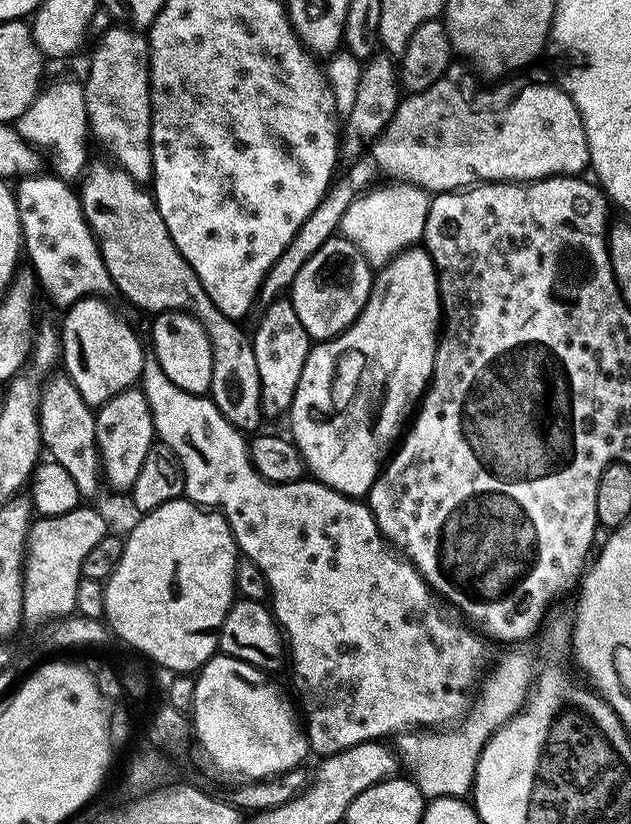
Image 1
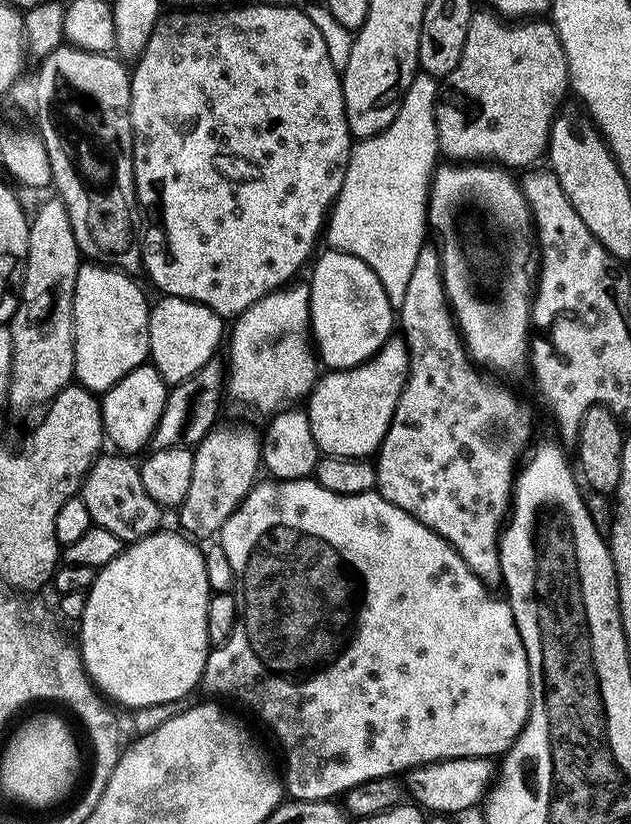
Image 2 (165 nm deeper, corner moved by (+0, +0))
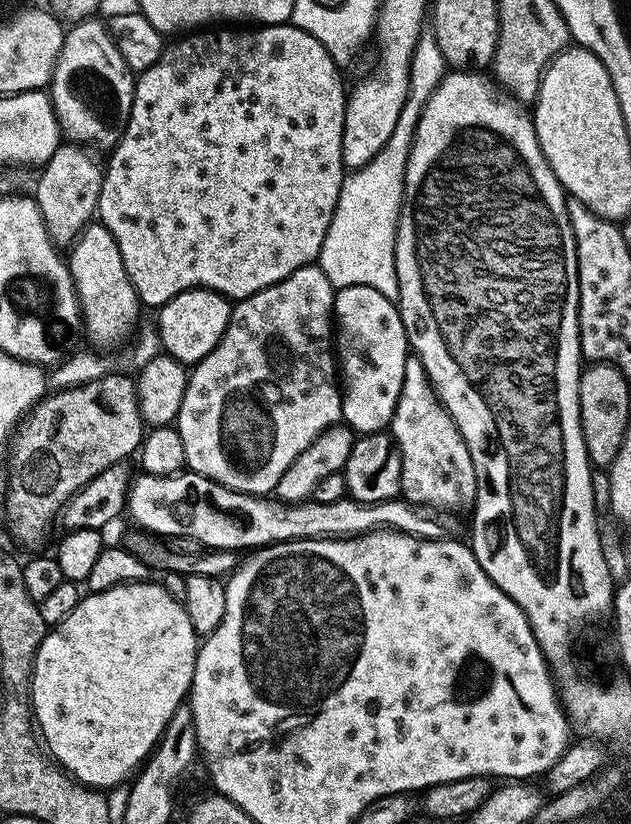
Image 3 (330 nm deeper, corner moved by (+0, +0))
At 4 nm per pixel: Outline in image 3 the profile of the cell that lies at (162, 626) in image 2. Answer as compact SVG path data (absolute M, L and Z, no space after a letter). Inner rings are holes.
M145 582L143 584L123 584L114 590L94 592L85 595L77 609L60 625L53 627L48 636L42 642L42 646L36 655L36 661L32 667L32 683L30 685L30 707L34 717L35 727L38 729L39 739L46 749L49 757L63 771L78 784L93 790L109 790L119 784L127 785L137 775L138 769L147 761L148 757L156 751L156 745L164 737L168 724L174 718L174 714L189 699L194 682L194 670L196 658L200 654L201 641L196 635L194 626L188 617L188 609L183 603L175 600L163 583Z

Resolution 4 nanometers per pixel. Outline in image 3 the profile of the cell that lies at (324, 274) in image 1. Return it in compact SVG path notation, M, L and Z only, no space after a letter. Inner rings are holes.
M370 286L339 289L334 332L342 369L343 423L356 434L383 433L396 413L410 359L408 335L399 307L386 294L370 290Z

